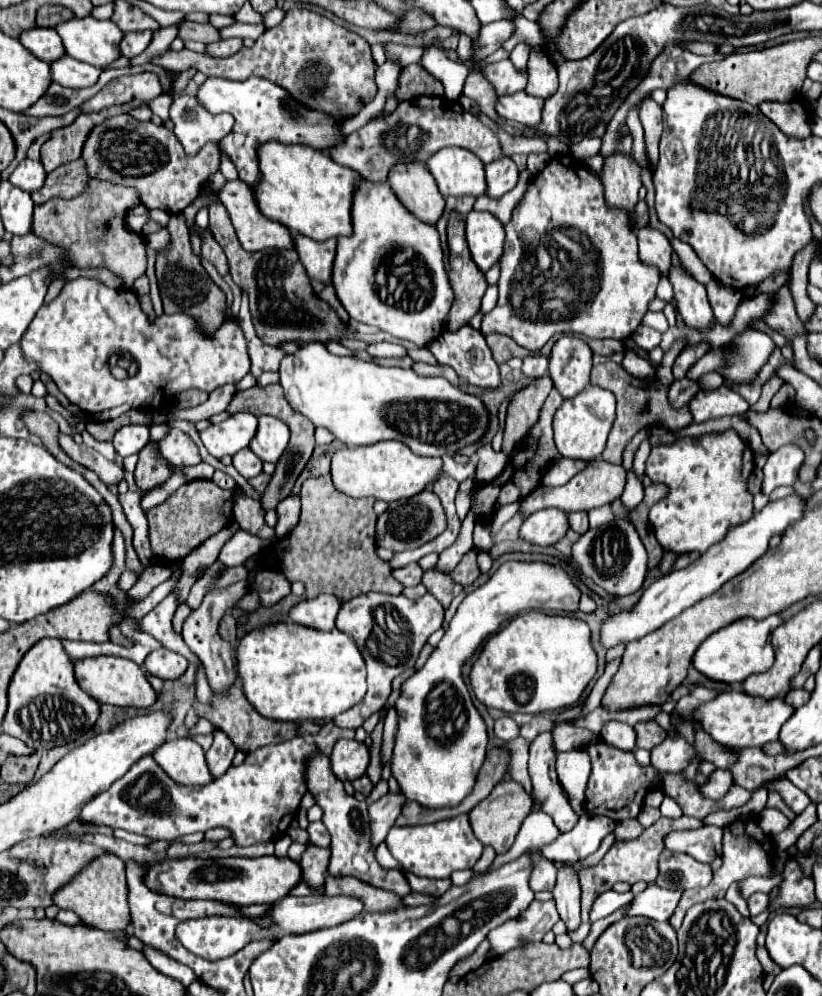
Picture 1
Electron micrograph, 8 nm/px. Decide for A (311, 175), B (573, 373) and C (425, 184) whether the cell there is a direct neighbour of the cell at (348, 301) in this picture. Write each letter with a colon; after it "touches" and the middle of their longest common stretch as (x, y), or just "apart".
A: touches (350, 211)
B: apart
C: touches (407, 208)

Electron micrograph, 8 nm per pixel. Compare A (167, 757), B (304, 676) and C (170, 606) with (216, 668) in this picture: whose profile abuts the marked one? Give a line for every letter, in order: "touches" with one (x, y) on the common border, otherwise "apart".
A: apart
B: touches (235, 668)
C: touches (186, 644)

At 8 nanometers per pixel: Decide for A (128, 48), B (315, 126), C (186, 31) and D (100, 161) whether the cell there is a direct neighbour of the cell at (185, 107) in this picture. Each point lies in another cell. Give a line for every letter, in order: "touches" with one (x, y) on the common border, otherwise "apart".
A: apart
B: touches (217, 113)
C: apart
D: touches (183, 147)

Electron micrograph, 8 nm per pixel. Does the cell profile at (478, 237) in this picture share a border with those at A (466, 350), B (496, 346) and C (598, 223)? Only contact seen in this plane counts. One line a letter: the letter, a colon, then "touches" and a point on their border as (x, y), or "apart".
A: apart
B: apart
C: touches (503, 243)

